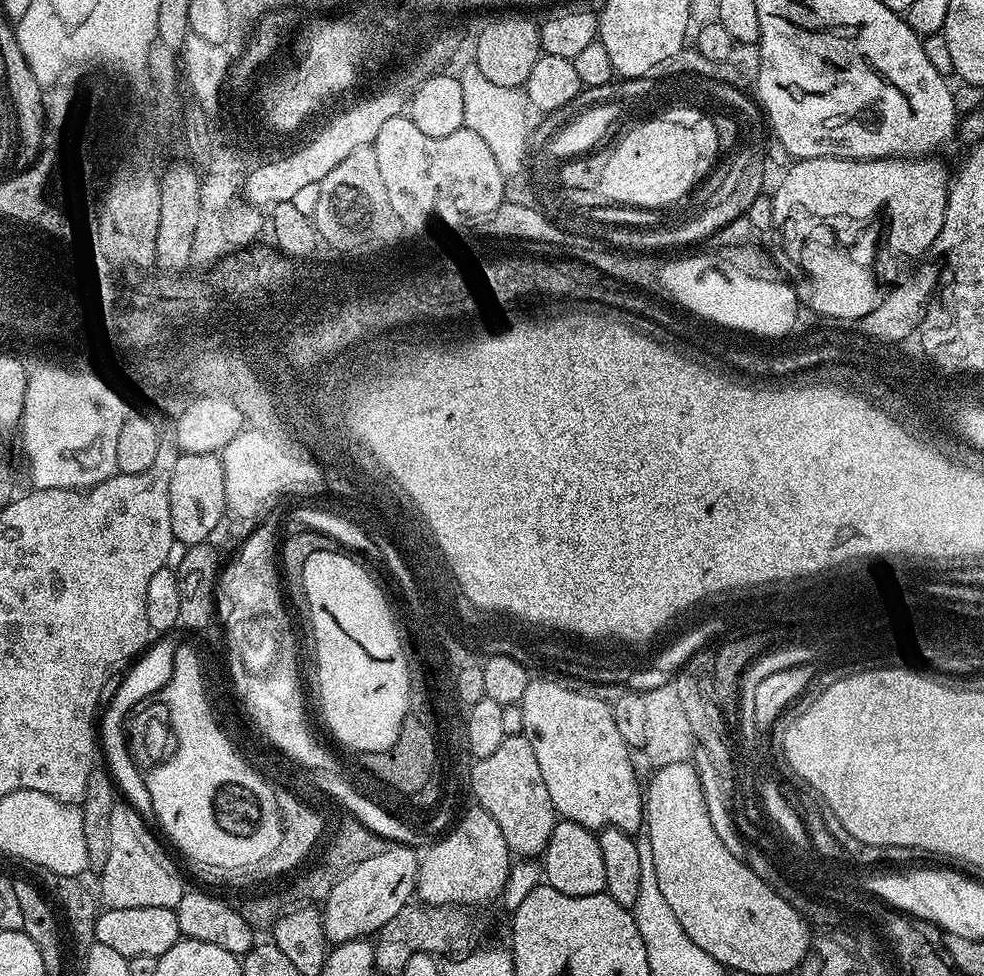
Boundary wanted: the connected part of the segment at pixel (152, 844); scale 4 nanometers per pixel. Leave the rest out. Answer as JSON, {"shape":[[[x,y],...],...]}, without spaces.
{"shape":[[[117,802],[110,813],[110,854],[106,866],[99,869],[98,896],[108,908],[134,910],[134,906],[166,906],[176,908],[184,897],[186,885],[168,857],[169,849],[160,845],[161,837],[152,836],[149,821],[140,817],[127,802]]]}

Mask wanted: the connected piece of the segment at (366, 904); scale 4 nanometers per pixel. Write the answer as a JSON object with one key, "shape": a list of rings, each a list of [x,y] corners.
{"shape":[[[390,846],[375,858],[358,862],[340,877],[322,902],[324,934],[329,945],[375,937],[416,896],[420,856],[415,847]]]}

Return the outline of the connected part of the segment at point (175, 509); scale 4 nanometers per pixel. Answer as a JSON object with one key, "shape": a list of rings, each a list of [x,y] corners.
{"shape":[[[185,452],[178,458],[178,462],[174,462],[174,474],[170,474],[170,526],[172,527],[173,541],[179,542],[185,546],[191,546],[194,544],[205,543],[205,541],[207,541],[209,539],[208,535],[210,535],[211,532],[214,531],[215,528],[219,526],[220,519],[222,519],[224,516],[224,510],[225,510],[225,514],[226,514],[226,509],[229,507],[229,504],[230,504],[230,476],[229,476],[229,473],[226,471],[225,461],[223,464],[223,462],[220,461],[220,459],[221,459],[221,457],[219,455],[217,455],[217,453],[214,453],[214,452],[207,452],[206,454],[190,454],[189,452]]]}

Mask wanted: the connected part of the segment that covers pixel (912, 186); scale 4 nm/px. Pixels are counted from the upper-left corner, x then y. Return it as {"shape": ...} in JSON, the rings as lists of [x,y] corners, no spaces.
{"shape":[[[823,156],[796,160],[785,171],[780,184],[771,193],[774,216],[784,216],[792,204],[804,204],[812,212],[852,212],[852,216],[868,216],[878,200],[890,200],[890,190],[906,188],[918,198],[926,198],[934,206],[948,200],[950,172],[940,158],[889,158],[887,160],[843,160],[837,156]]]}

